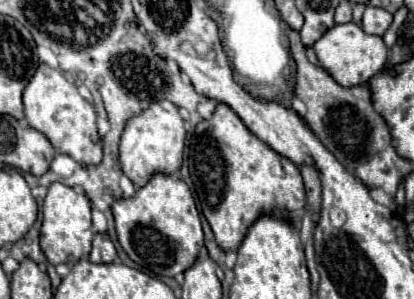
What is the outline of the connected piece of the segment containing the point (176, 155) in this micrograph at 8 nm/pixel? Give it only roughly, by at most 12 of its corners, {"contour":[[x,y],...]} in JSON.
{"contour":[[168,102],[130,118],[120,166],[136,188],[182,164],[184,120]]}

